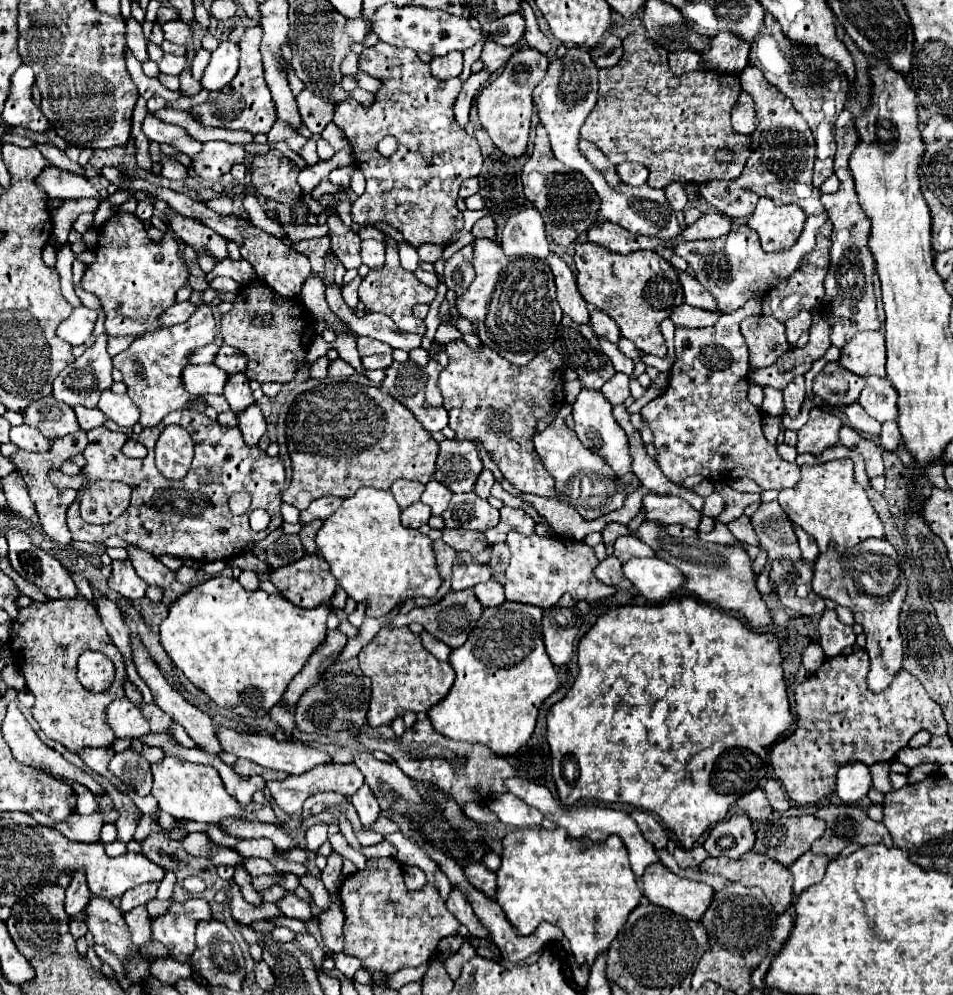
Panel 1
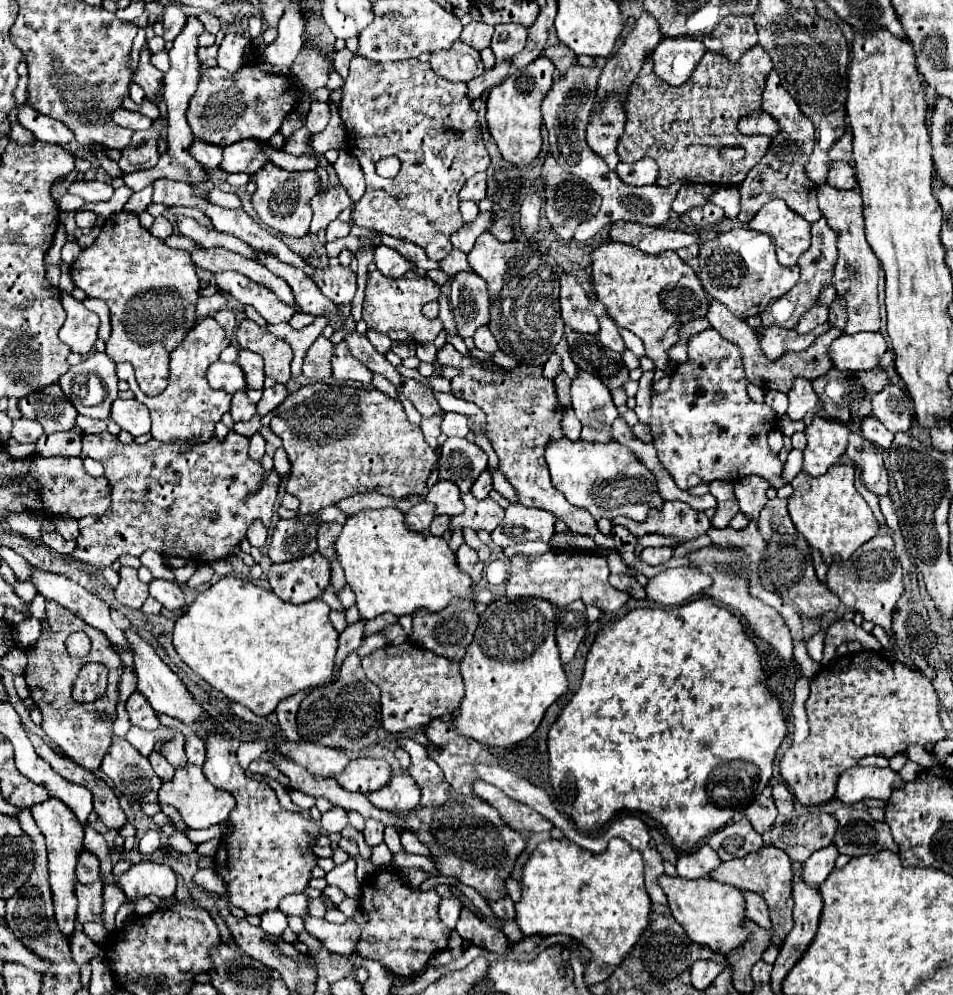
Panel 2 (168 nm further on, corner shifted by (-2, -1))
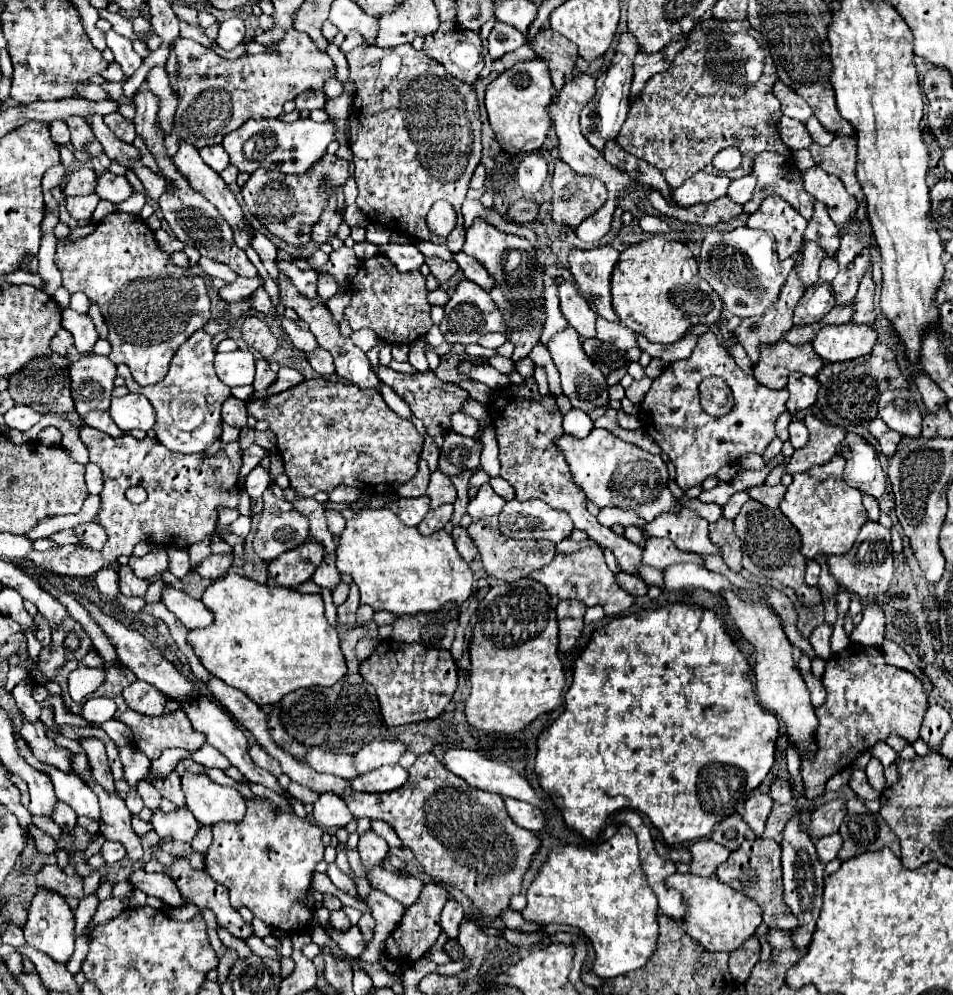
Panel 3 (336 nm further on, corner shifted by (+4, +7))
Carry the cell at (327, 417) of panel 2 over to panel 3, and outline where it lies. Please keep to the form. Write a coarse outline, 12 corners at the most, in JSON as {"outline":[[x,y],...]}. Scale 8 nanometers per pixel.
{"outline":[[315,378],[249,400],[303,498],[389,494],[423,436],[377,388]]}

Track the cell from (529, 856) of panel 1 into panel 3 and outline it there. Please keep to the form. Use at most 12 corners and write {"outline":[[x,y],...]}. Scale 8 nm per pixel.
{"outline":[[621,824],[553,848],[521,914],[581,928],[593,972],[657,950],[657,896]]}

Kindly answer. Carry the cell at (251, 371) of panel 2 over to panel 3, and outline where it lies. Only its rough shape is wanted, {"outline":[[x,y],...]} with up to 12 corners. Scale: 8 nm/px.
{"outline":[[257,360],[253,388],[267,390],[275,380],[265,360]]}

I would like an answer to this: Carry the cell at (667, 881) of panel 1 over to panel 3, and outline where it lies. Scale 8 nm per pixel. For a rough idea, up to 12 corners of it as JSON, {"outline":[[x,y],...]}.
{"outline":[[667,878],[683,894],[683,930],[709,952],[751,938],[761,908],[719,878]]}

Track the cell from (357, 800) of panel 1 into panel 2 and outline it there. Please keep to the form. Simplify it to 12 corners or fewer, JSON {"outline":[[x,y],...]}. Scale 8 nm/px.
{"outline":[[365,820],[365,842],[377,846],[383,842],[383,822]]}

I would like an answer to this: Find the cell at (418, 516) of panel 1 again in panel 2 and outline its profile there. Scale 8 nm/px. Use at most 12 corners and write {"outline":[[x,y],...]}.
{"outline":[[431,502],[415,504],[405,522],[411,530],[423,532],[435,518]]}

